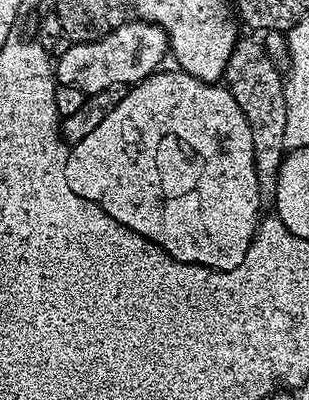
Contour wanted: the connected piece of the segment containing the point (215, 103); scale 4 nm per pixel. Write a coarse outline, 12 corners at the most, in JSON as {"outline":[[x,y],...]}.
{"outline":[[158,70],[65,181],[171,258],[245,261],[251,144],[224,87]]}

